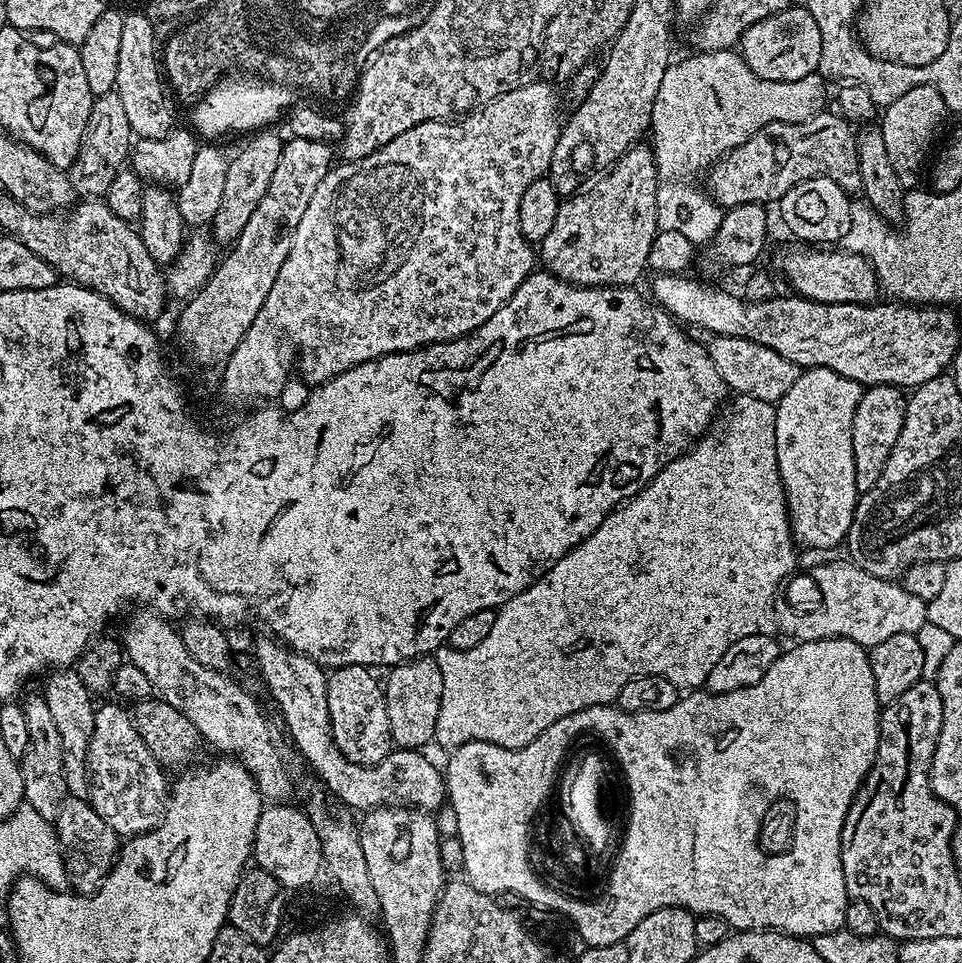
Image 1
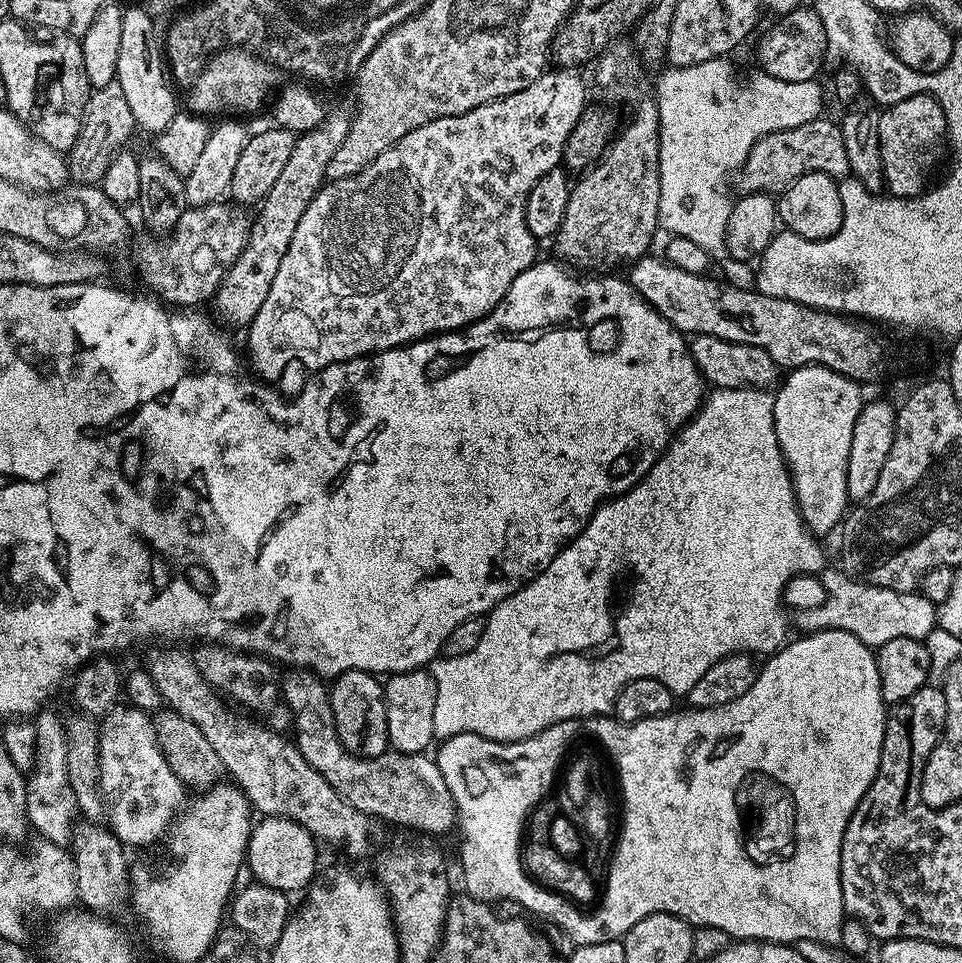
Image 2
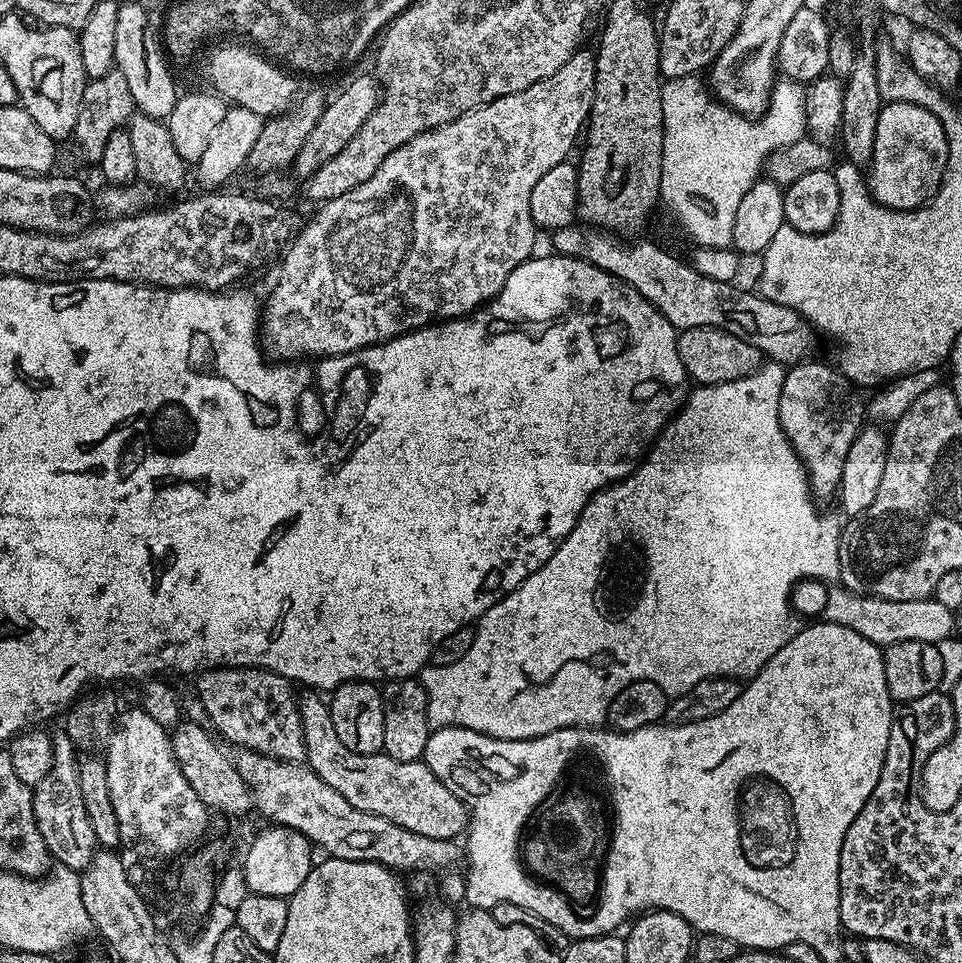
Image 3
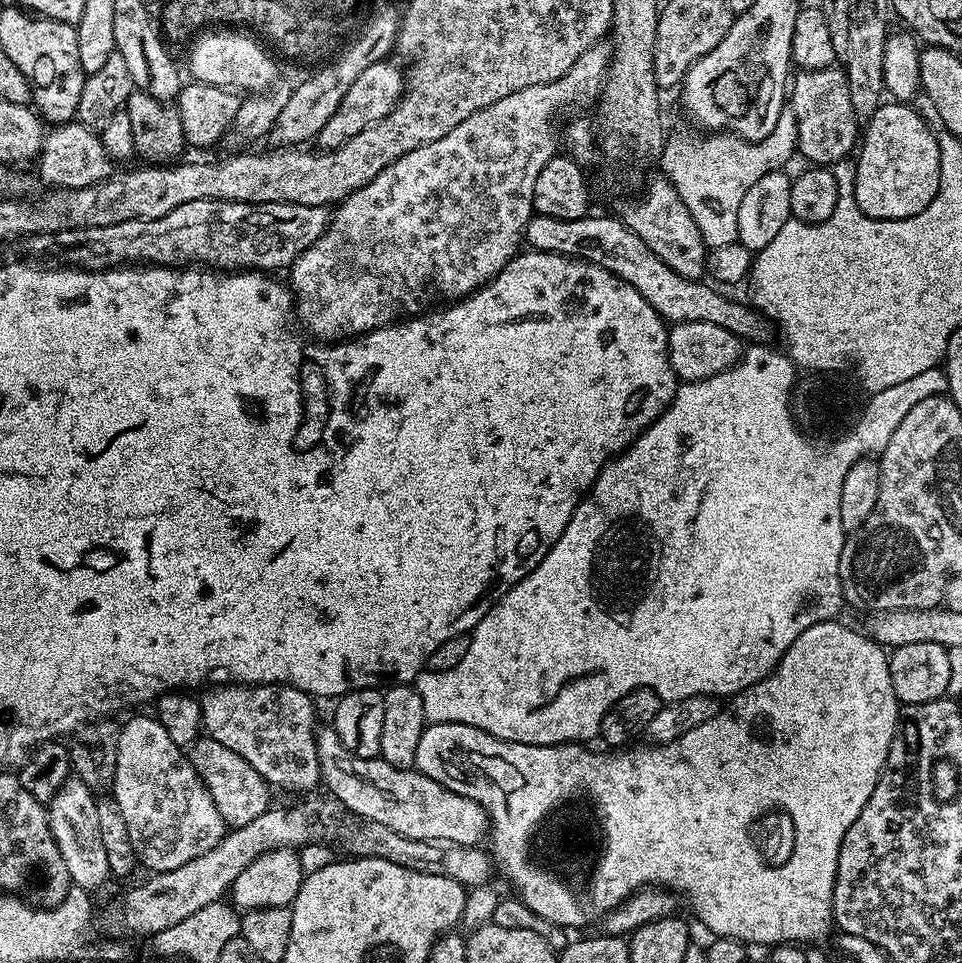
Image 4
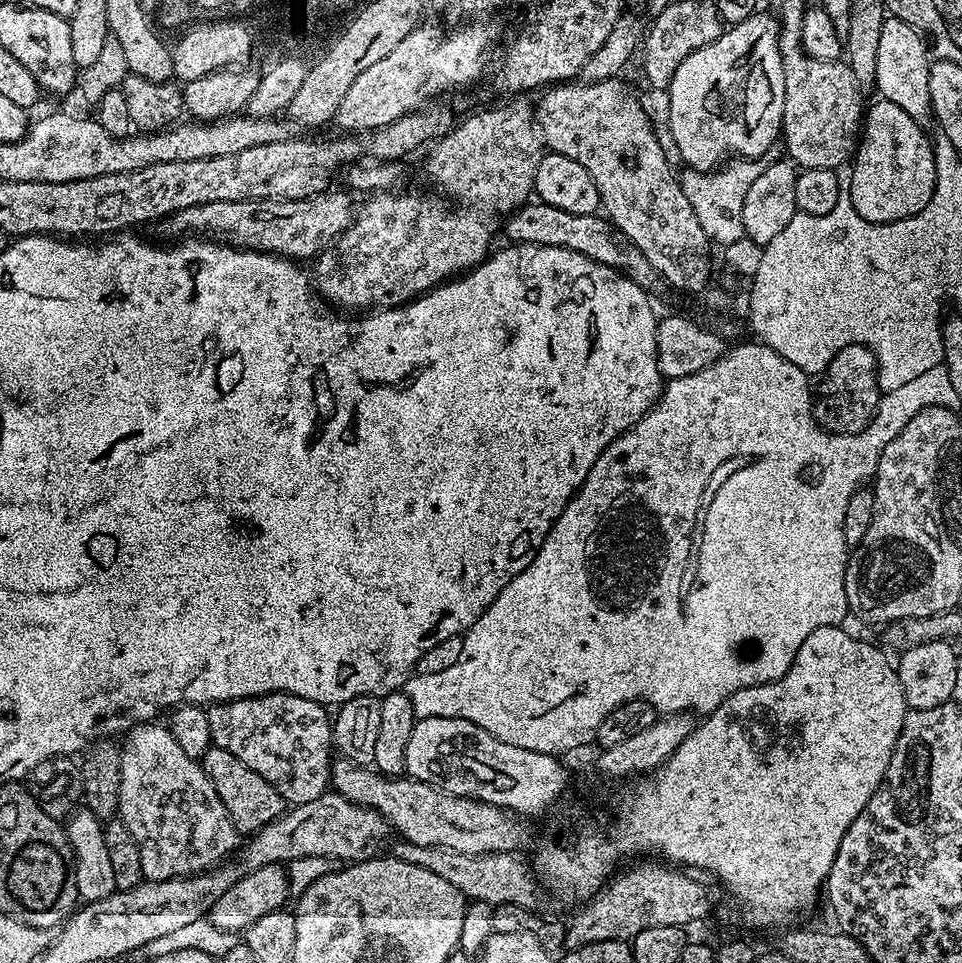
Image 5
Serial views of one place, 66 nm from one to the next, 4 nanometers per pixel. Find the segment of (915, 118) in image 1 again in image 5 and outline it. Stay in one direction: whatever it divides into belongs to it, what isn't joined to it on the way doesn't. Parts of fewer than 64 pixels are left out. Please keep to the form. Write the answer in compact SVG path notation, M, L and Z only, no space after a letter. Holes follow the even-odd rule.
M883 98L877 99L877 104L867 105L866 111L862 116L862 131L860 133L859 141L856 145L854 159L851 161L853 168L853 178L850 179L850 198L853 202L853 208L858 215L866 219L870 223L894 223L895 220L902 220L910 218L918 214L930 202L930 198L936 189L936 154L934 151L933 141L930 136L924 133L925 129L918 122L914 122L914 118L910 114L906 114L906 110L902 106L898 106L894 102L885 100Z

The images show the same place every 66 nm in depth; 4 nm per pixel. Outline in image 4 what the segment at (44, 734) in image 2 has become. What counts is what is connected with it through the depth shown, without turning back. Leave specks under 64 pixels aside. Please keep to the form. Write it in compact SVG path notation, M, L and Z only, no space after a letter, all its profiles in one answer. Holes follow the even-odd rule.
M69 778L46 804L52 837L58 842L58 850L62 850L69 881L77 888L89 890L100 888L110 880L110 862L106 862L106 850L102 846L96 802L97 797L81 780Z

